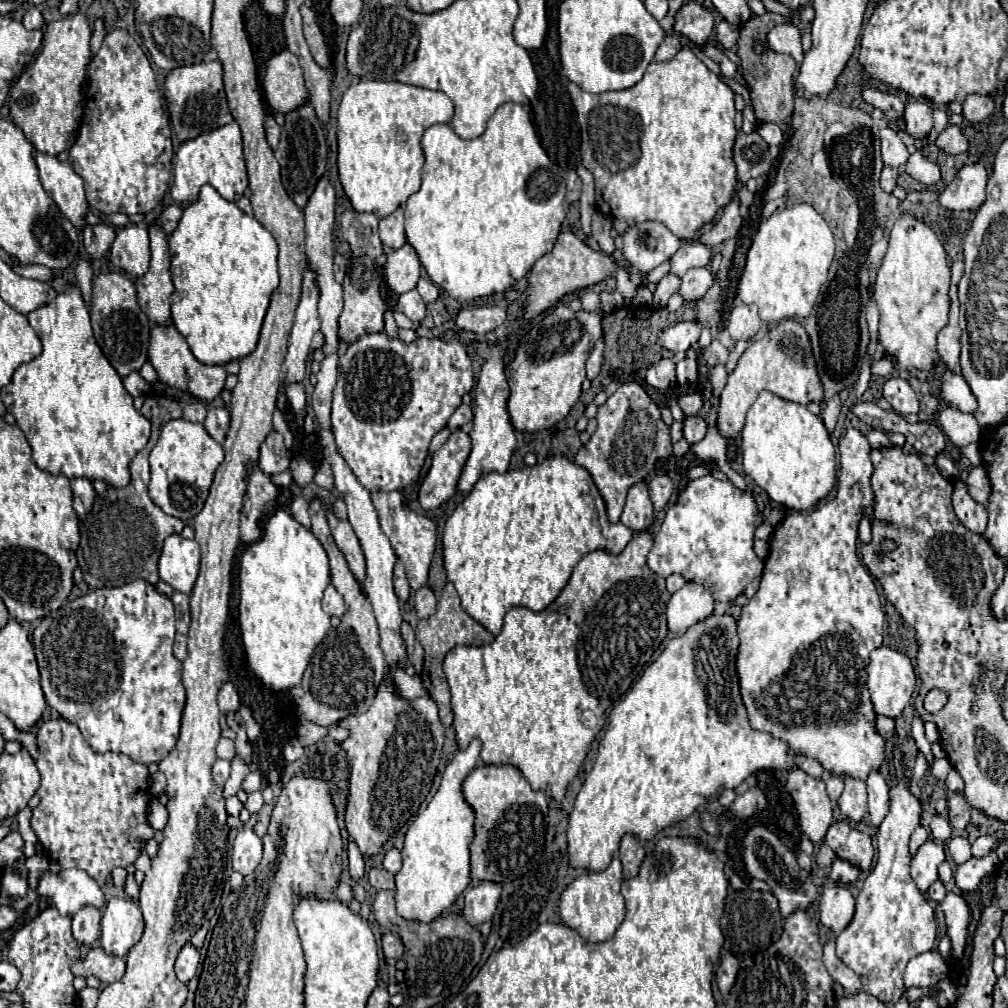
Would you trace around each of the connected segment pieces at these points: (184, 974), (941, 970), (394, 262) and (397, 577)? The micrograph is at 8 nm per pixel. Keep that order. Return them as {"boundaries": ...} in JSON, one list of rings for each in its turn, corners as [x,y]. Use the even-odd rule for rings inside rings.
{"boundaries":[[[[186,944],[186,946],[180,950],[178,960],[176,960],[176,976],[186,984],[188,980],[194,978],[196,968],[198,968],[198,962],[200,962],[198,950],[196,950],[192,944]]],[[[934,948],[928,952],[922,952],[920,956],[914,956],[904,972],[904,984],[906,988],[910,986],[918,986],[918,988],[926,988],[932,986],[940,980],[944,980],[948,974],[948,966],[942,958],[942,954]]],[[[404,244],[402,248],[388,254],[384,274],[390,290],[394,290],[396,294],[404,294],[416,288],[420,280],[420,272],[422,268],[420,268],[418,254],[410,244]]],[[[396,562],[396,566],[394,566],[394,590],[402,602],[406,602],[410,598],[410,584],[408,584],[408,578],[406,578],[400,562]]]]}

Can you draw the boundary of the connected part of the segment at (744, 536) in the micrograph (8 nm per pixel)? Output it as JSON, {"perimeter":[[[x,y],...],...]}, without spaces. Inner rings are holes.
{"perimeter":[[[712,474],[690,480],[688,486],[680,492],[676,504],[666,510],[660,532],[654,538],[654,546],[648,552],[648,566],[658,576],[682,574],[688,582],[696,580],[704,588],[710,588],[716,602],[730,602],[736,596],[744,594],[746,586],[762,572],[764,562],[754,554],[754,530],[764,522],[762,512],[752,496],[752,492],[738,490],[730,480],[718,480]]]}

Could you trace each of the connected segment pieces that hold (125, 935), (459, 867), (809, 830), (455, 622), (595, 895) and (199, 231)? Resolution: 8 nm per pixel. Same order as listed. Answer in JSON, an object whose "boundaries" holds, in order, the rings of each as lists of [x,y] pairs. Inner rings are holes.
{"boundaries":[[[[112,898],[106,902],[100,922],[100,946],[104,952],[124,958],[142,938],[144,918],[140,906],[130,898]]],[[[480,740],[466,748],[454,746],[454,754],[444,770],[442,782],[424,812],[416,816],[406,832],[402,850],[402,870],[396,874],[396,908],[406,920],[430,922],[448,910],[458,894],[470,884],[470,842],[474,836],[474,812],[464,800],[462,782],[480,760]]],[[[800,768],[784,772],[784,780],[784,788],[796,804],[802,832],[808,834],[814,844],[818,844],[832,824],[832,804],[824,782],[820,778],[808,776]]],[[[448,582],[446,588],[444,588],[444,592],[442,592],[442,596],[440,596],[436,614],[432,614],[430,618],[418,622],[416,638],[418,638],[418,642],[424,648],[424,672],[426,674],[420,676],[422,684],[428,690],[428,694],[434,698],[434,702],[438,704],[438,708],[440,708],[440,720],[448,728],[448,726],[452,726],[454,714],[452,714],[452,708],[450,708],[450,688],[448,688],[448,682],[446,682],[444,672],[442,672],[442,660],[444,660],[446,652],[450,648],[458,646],[458,644],[462,644],[462,646],[464,644],[468,644],[468,646],[482,646],[482,644],[490,644],[494,640],[494,636],[482,624],[478,624],[474,618],[470,618],[464,612],[464,608],[460,606],[460,598],[456,594],[456,588]]],[[[614,858],[610,866],[602,872],[588,872],[578,876],[568,884],[568,888],[560,896],[562,922],[574,928],[588,942],[604,942],[612,938],[626,914],[620,884],[622,884],[622,864],[618,858]]],[[[204,184],[198,200],[184,208],[176,230],[168,238],[168,250],[174,284],[172,322],[186,338],[192,354],[202,364],[226,364],[248,356],[256,348],[270,296],[278,286],[278,244],[274,236],[254,216],[244,214],[234,202],[224,200],[210,184]]]]}

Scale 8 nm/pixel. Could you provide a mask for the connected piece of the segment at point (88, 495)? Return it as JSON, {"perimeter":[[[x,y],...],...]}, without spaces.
{"perimeter":[[[74,478],[72,492],[74,492],[74,510],[76,510],[78,518],[86,520],[88,512],[92,510],[92,504],[96,500],[96,492],[92,488],[92,482],[88,478]]]}

